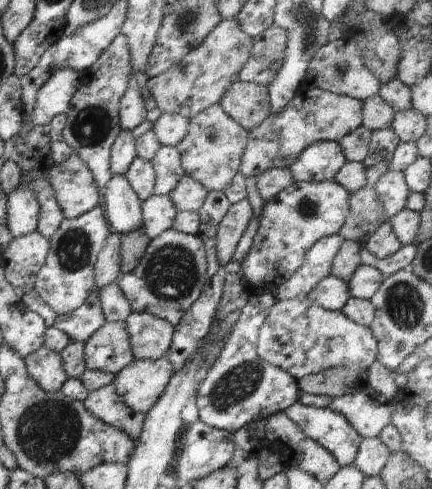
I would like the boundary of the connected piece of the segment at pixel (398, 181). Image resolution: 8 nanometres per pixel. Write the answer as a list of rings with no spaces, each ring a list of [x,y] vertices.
[[[389,170],[377,180],[373,189],[377,191],[388,218],[406,207],[411,192],[403,173]]]

